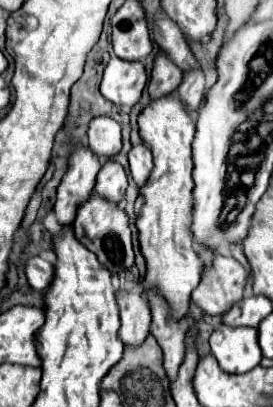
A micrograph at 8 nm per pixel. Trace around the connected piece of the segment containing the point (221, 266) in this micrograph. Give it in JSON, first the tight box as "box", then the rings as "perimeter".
{"box":[192,255,248,315],"perimeter":[[[218,255],[212,267],[204,269],[200,285],[192,293],[192,301],[206,315],[222,315],[244,297],[248,271],[234,259]]]}

